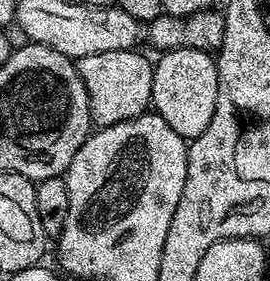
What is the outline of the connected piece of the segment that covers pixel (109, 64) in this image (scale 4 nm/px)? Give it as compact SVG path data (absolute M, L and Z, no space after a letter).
M137 48L124 51L100 51L100 55L84 55L77 58L78 74L88 93L90 120L95 126L115 125L147 112L152 102L154 67L151 58L138 53Z

